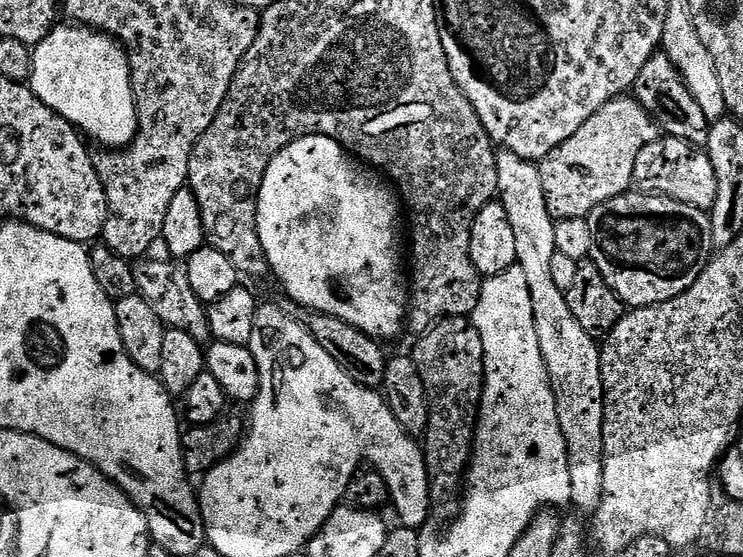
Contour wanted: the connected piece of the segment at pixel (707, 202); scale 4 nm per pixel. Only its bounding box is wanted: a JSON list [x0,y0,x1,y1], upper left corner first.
[636,138,719,213]

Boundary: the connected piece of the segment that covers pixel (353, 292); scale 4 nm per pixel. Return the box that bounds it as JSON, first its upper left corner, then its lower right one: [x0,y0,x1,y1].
[258,136,410,342]

